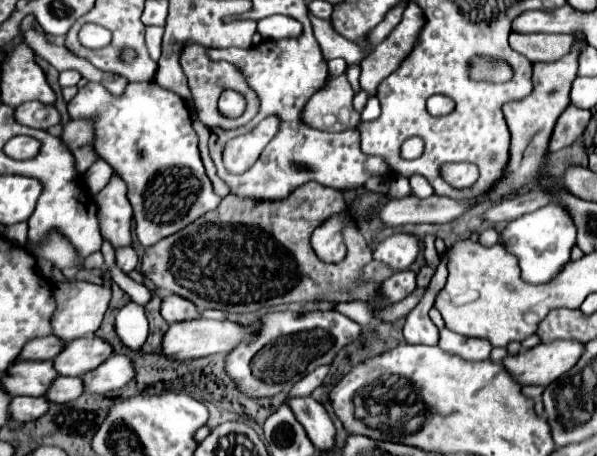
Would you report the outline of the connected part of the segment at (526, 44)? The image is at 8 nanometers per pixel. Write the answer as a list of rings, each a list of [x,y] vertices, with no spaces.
[[[511,34],[509,46],[531,62],[557,62],[571,50],[569,34]]]

